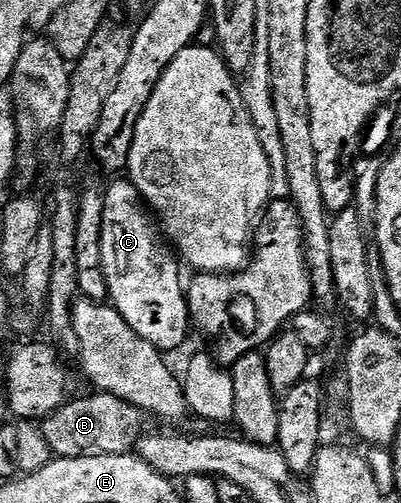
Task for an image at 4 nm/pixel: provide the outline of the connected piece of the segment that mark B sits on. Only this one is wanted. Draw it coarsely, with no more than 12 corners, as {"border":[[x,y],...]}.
{"border":[[99,390],[43,421],[53,457],[126,456],[145,413]]}

